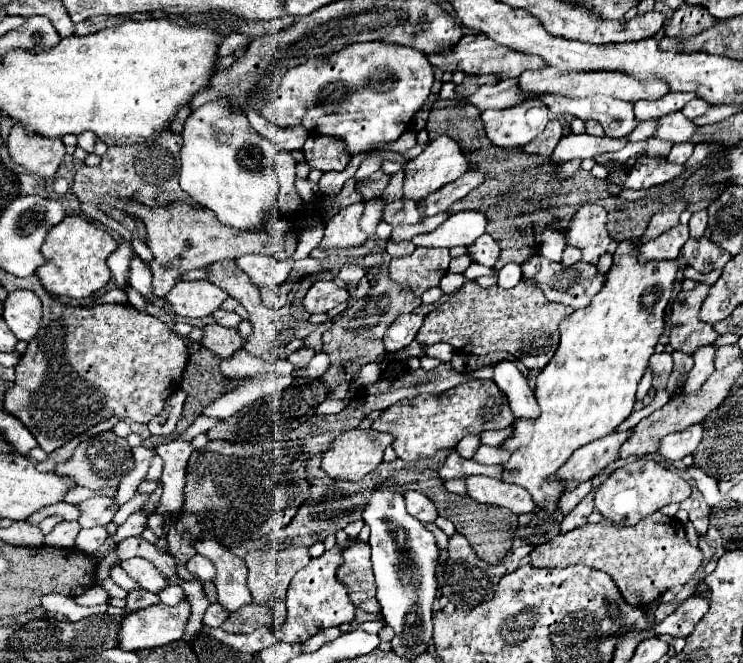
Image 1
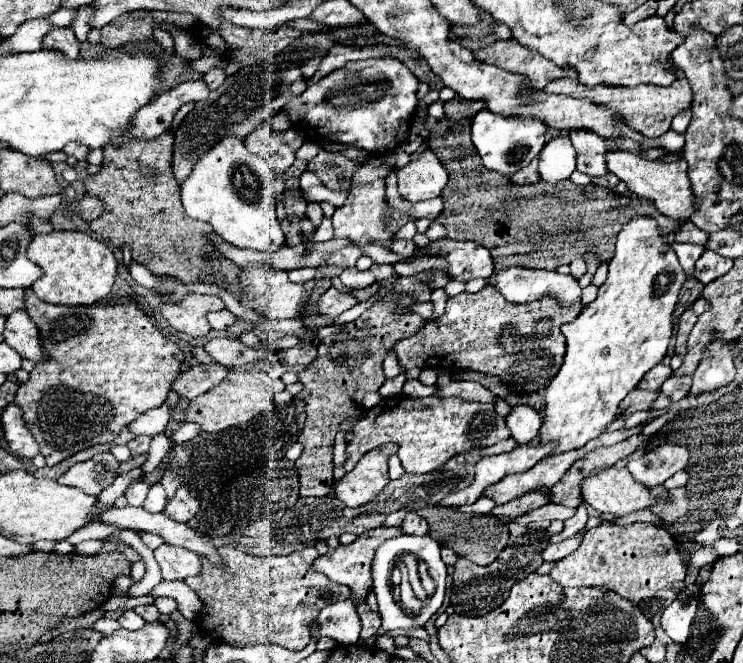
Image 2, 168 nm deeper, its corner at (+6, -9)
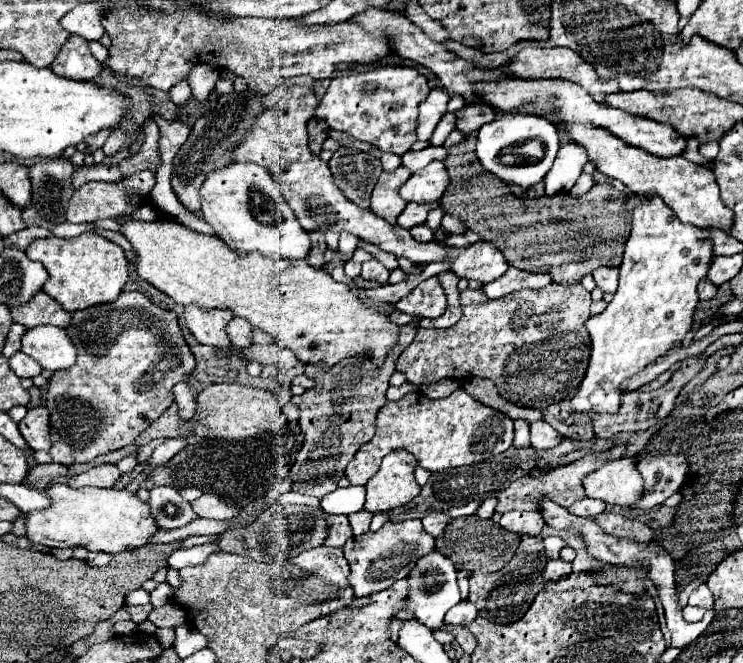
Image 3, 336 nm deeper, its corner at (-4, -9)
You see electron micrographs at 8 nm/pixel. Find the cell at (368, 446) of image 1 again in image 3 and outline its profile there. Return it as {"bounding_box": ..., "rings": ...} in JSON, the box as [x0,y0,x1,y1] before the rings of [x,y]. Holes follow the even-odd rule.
{"bounding_box":[366,450,420,512],"rings":[[[394,450],[384,460],[380,470],[366,484],[366,504],[368,512],[382,512],[404,506],[420,494],[420,486],[414,478],[414,468],[418,460],[406,450]]]}

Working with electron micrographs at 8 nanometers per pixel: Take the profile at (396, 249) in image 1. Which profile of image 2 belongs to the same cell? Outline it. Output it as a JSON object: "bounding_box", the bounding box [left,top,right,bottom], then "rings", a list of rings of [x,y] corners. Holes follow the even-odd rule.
{"bounding_box":[390,240,416,258],"rings":[[[394,240],[394,242],[392,242],[392,246],[390,246],[390,250],[392,250],[394,254],[400,254],[400,256],[410,258],[410,256],[414,256],[416,246],[414,246],[414,242],[412,242],[412,240]]]}

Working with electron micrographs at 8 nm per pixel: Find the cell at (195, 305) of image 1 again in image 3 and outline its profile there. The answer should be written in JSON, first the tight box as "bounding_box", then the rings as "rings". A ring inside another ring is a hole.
{"bounding_box":[184,304,232,348],"rings":[[[196,304],[184,306],[184,320],[188,330],[200,344],[210,344],[218,348],[230,346],[230,338],[226,334],[226,324],[232,320],[230,310],[204,310]]]}

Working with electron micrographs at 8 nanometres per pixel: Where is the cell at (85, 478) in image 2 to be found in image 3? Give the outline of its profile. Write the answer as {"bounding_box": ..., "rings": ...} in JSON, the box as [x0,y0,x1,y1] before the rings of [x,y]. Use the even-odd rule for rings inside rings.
{"bounding_box":[68,464,120,488],"rings":[[[102,464],[88,472],[82,472],[78,476],[72,476],[68,480],[68,486],[72,488],[84,488],[84,486],[98,486],[98,488],[110,488],[120,478],[120,470],[114,464]]]}

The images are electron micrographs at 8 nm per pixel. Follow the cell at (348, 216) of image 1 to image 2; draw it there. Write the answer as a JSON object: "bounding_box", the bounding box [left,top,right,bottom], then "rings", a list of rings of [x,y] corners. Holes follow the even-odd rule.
{"bounding_box":[334,180,428,246],"rings":[[[374,180],[372,184],[364,184],[364,186],[354,186],[352,188],[352,196],[346,200],[344,206],[336,208],[334,212],[334,226],[336,226],[336,238],[348,238],[352,244],[356,246],[364,246],[364,244],[370,244],[370,242],[382,242],[382,240],[392,240],[394,232],[404,226],[406,222],[414,222],[418,232],[426,232],[428,228],[428,220],[412,220],[410,216],[406,214],[400,214],[400,212],[394,212],[392,210],[392,224],[390,228],[384,228],[382,224],[382,212],[388,210],[388,204],[386,204],[386,198],[384,198],[384,180]]]}

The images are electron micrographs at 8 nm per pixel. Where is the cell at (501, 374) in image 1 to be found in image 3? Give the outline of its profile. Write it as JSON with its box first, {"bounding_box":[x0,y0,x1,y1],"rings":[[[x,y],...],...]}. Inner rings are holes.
{"bounding_box":[530,422,564,450],"rings":[[[548,422],[530,424],[530,434],[532,434],[532,446],[536,450],[550,450],[564,440],[564,436],[560,436]]]}

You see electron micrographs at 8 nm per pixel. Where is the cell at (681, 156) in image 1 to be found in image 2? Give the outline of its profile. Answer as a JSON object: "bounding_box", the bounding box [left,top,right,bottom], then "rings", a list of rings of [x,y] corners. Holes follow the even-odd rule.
{"bounding_box":[606,148,694,222],"rings":[[[612,148],[606,152],[606,164],[608,164],[608,170],[614,172],[620,180],[624,180],[634,194],[652,200],[662,214],[672,216],[682,222],[692,214],[694,200],[692,200],[692,190],[690,190],[690,180],[686,174],[686,160],[684,158],[670,162],[670,164],[660,164],[656,160],[640,158],[638,154],[618,152],[616,148]]]}

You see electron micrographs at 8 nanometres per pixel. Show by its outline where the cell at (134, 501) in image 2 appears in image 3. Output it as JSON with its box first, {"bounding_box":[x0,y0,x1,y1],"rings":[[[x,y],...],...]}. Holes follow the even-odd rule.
{"bounding_box":[150,486,198,528],"rings":[[[164,486],[162,490],[150,490],[150,506],[154,516],[168,516],[172,518],[172,528],[182,528],[196,520],[198,516],[194,514],[190,502],[186,502],[178,490]]]}

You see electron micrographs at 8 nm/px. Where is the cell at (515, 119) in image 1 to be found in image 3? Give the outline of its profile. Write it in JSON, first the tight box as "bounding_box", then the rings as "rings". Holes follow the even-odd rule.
{"bounding_box":[476,112,560,190],"rings":[[[526,112],[498,114],[478,130],[476,138],[476,156],[484,170],[498,176],[504,184],[516,184],[522,190],[528,190],[546,178],[560,148],[558,128],[546,118]]]}

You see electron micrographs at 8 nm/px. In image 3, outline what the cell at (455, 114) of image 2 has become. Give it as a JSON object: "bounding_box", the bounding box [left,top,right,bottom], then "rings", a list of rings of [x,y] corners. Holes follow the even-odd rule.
{"bounding_box":[456,102,496,136],"rings":[[[468,102],[462,110],[456,112],[456,128],[464,134],[464,136],[470,136],[474,134],[482,124],[490,122],[496,118],[496,112],[486,106],[486,104],[472,104]]]}

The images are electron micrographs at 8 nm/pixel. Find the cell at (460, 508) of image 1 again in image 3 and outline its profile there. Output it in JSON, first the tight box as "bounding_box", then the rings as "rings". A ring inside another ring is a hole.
{"bounding_box":[436,516,520,572],"rings":[[[478,516],[454,518],[448,524],[448,528],[442,532],[442,536],[436,538],[438,552],[448,556],[454,562],[456,570],[466,570],[466,572],[476,572],[476,570],[496,572],[504,568],[516,554],[518,544],[520,544],[520,538],[516,534],[506,532],[502,526],[494,524],[492,520],[482,520]]]}

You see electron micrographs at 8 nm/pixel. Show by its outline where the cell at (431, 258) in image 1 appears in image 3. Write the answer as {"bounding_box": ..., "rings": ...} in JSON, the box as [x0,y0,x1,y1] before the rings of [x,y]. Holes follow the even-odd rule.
{"bounding_box":[396,276,446,318],"rings":[[[436,276],[424,280],[418,288],[426,288],[428,296],[416,294],[416,296],[404,296],[396,308],[402,310],[404,314],[418,316],[418,318],[438,318],[446,310],[446,296],[442,290],[442,284]]]}

